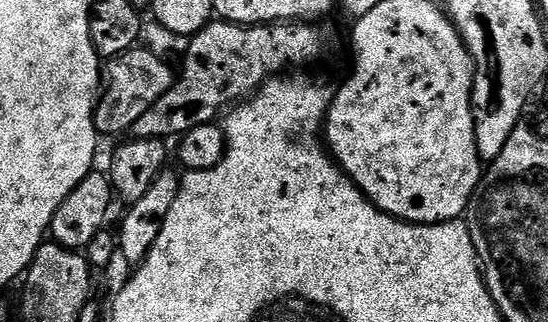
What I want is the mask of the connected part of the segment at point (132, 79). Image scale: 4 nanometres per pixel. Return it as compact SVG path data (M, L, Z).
M134 46L128 48L123 54L112 57L104 65L103 83L99 88L99 99L97 101L97 109L93 111L91 121L92 127L97 128L105 136L117 136L120 132L128 133L135 122L139 122L139 118L143 118L143 114L147 114L147 110L151 110L151 106L155 106L155 102L159 102L159 98L163 98L163 94L167 94L167 90L173 87L175 72L168 68L159 57L153 52L148 52L142 46Z

